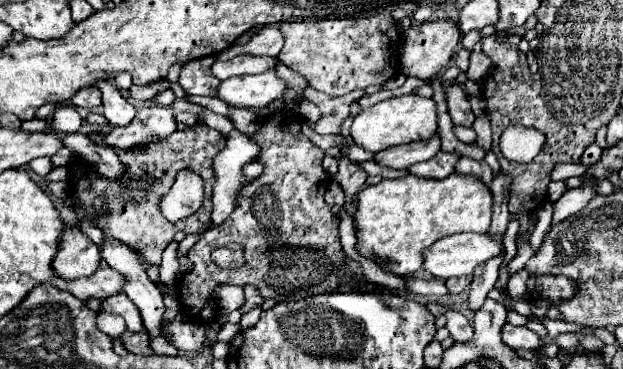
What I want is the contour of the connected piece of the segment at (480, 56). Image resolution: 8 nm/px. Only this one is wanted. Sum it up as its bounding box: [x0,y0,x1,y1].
[466,52,492,82]

